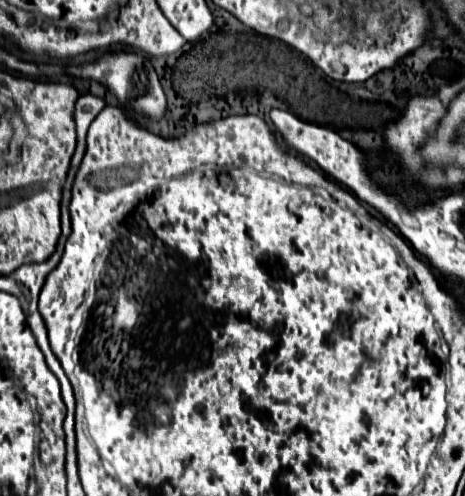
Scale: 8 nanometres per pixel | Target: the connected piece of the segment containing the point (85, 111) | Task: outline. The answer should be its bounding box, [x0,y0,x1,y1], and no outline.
[71,94,105,166]

